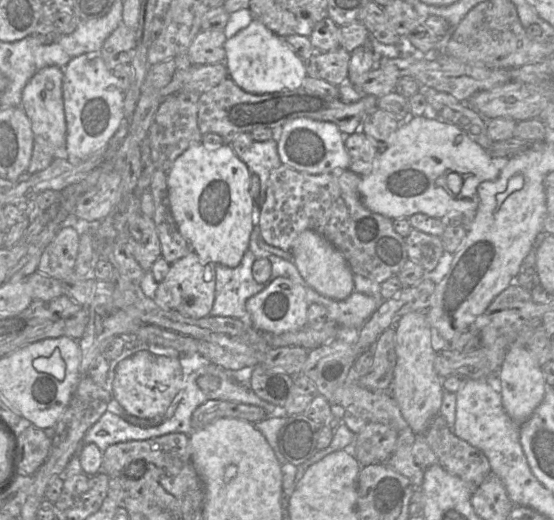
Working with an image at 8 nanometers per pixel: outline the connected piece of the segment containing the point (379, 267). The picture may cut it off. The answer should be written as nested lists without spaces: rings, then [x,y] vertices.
[[[281,164],[278,168],[272,170],[270,173],[270,177],[267,182],[265,201],[260,210],[260,216],[258,219],[257,227],[259,227],[260,229],[263,240],[271,246],[290,252],[293,242],[301,232],[303,232],[304,230],[313,230],[322,235],[324,238],[326,238],[343,254],[353,274],[360,275],[366,279],[373,280],[379,284],[382,284],[384,281],[393,276],[397,276],[401,271],[402,267],[404,266],[405,262],[408,260],[406,240],[395,231],[392,222],[393,220],[381,214],[372,212],[364,206],[359,193],[360,181],[361,177],[350,170],[343,170],[319,175],[311,175],[304,172],[299,172],[287,165]]]

